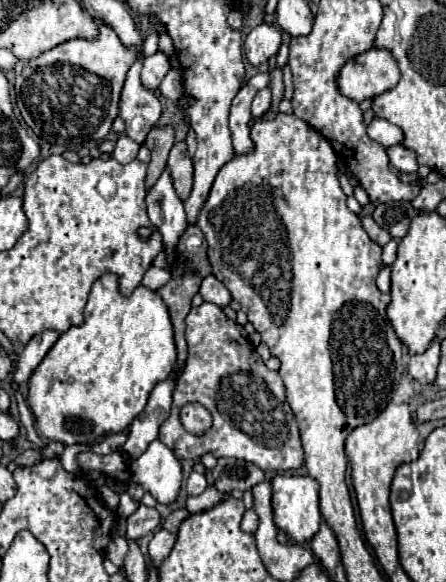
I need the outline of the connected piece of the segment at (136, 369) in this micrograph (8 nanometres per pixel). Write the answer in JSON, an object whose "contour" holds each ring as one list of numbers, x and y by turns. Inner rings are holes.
{"contour":[[104,274,90,290,84,308,84,324,72,326,68,332,64,332,30,376,28,404,40,434,50,440,66,442,66,438,78,438,78,442,82,442,82,438,92,440,104,432,118,434,144,410,152,388,160,380,168,378,174,364,176,346,172,322,162,298,146,286,138,286,132,296,124,298,118,292,114,274]]}

